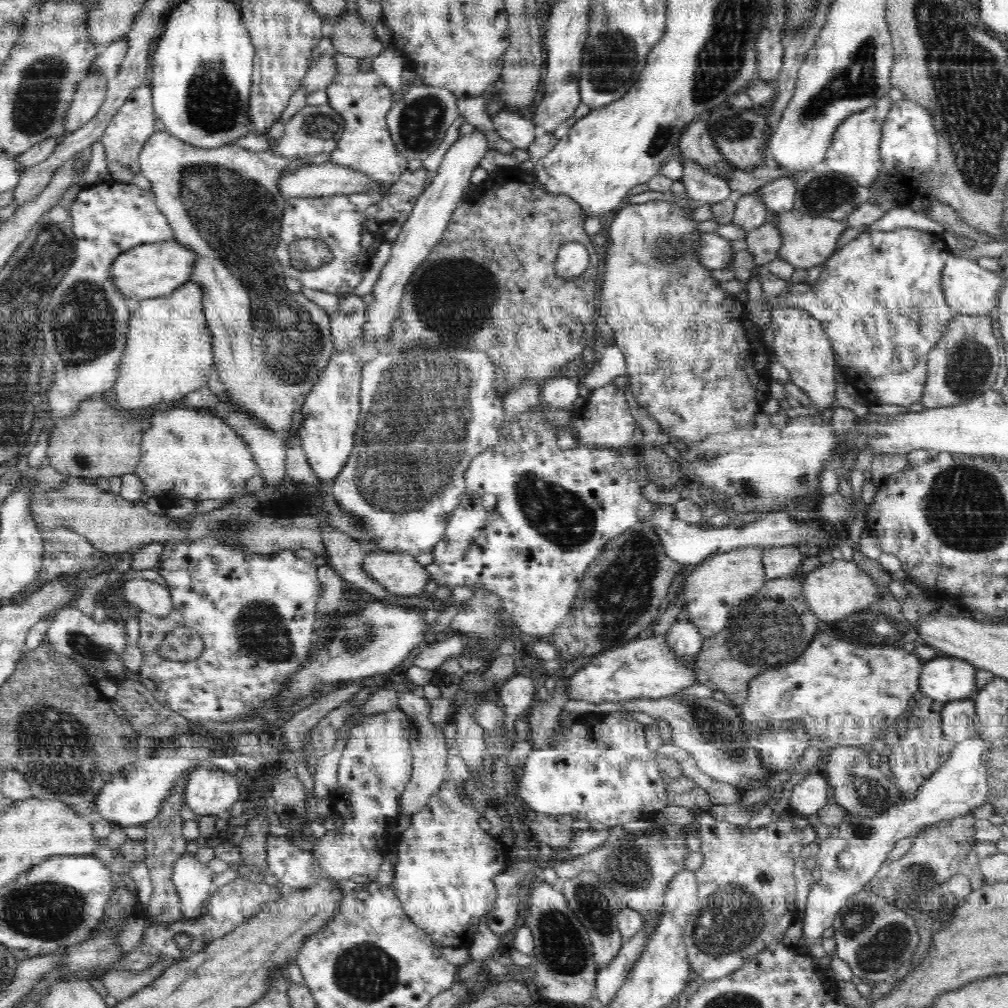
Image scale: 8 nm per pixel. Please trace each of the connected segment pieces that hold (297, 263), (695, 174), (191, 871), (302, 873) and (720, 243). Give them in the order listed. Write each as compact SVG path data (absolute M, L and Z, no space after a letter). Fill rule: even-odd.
M298 239L289 247L291 265L297 269L316 269L330 260L329 247L320 240Z
M685 160L684 174L680 180L686 187L684 196L699 204L712 206L728 199L732 192L722 177L707 172L704 167L689 160Z
M186 852L173 864L173 883L180 895L182 918L195 919L203 913L206 901L216 888L212 878L214 873L208 863L200 862L196 855Z
M269 835L266 838L266 852L269 872L273 873L278 882L282 882L286 889L308 888L325 878L312 852L293 845L285 835Z
M716 232L702 234L700 246L696 251L700 264L708 270L724 269L727 265L732 266L732 241L720 237Z

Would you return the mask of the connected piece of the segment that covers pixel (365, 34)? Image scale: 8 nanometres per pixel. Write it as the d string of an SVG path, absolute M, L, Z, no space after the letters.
M345 8L334 22L336 34L331 42L336 54L360 59L378 56L385 49L374 33L374 28L364 25L357 10Z

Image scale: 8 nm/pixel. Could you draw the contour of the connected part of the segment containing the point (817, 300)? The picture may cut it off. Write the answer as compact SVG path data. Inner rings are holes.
M900 228L899 230L890 230L889 232L875 231L860 234L856 239L852 240L839 251L835 251L831 257L825 262L825 269L820 277L812 285L812 289L805 293L789 293L784 292L776 296L768 297L768 306L770 311L774 311L779 307L798 308L808 312L816 320L822 323L824 332L829 336L832 343L833 352L840 357L840 364L842 372L845 376L846 382L851 384L857 394L864 398L867 403L875 404L892 404L896 406L910 406L914 403L919 403L922 398L922 393L925 389L925 380L927 379L927 362L930 350L936 346L936 342L940 342L946 326L952 322L952 318L957 316L957 313L946 303L944 289L940 285L940 278L942 278L942 270L946 266L948 257L951 255L948 247L944 243L940 233L923 232L915 230L914 228ZM908 349L914 354L915 364L912 368L900 370L900 364L896 363L896 350Z

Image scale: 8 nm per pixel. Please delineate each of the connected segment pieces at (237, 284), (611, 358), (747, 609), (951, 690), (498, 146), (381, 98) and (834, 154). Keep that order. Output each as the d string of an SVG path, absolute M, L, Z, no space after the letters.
M156 130L145 142L137 162L140 165L140 174L146 177L146 180L150 181L152 185L151 192L156 198L158 211L164 214L168 225L172 227L173 240L195 252L196 262L190 273L189 280L195 282L203 290L204 315L206 316L207 329L212 335L213 362L215 374L217 374L217 380L219 380L219 388L223 388L224 394L230 397L230 403L234 407L250 413L252 417L256 417L256 421L264 423L272 431L281 432L284 430L284 432L288 432L292 422L292 414L302 408L306 396L312 390L312 386L319 381L320 373L324 370L333 354L332 333L330 330L331 317L320 306L306 299L301 292L296 293L288 290L282 265L274 255L274 250L279 242L280 218L285 208L285 199L278 190L277 181L283 175L284 169L292 161L288 161L283 156L274 155L269 151L254 152L235 144L214 149L196 148L187 142L180 141L179 138L169 132Z
M608 344L601 350L601 354L602 358L595 362L583 380L583 385L590 390L606 386L617 376L627 373L624 353L615 344Z
M794 576L767 580L757 593L732 609L729 624L721 633L703 639L703 646L693 664L697 683L707 686L712 692L725 693L727 702L741 706L748 697L750 682L754 678L768 669L777 668L781 663L798 659L805 652L817 634L819 621L803 599L802 580L794 580Z
M938 655L924 662L919 695L943 703L973 697L977 688L976 672L976 666L964 660Z
M478 95L458 101L460 115L464 116L465 122L472 124L487 137L487 140L495 144L495 150L500 154L512 152L515 146L504 140L494 128L491 116L488 115L490 100L486 96Z
M372 70L367 73L361 71L355 74L338 73L325 90L329 105L342 115L345 122L342 136L331 152L331 162L354 168L378 183L385 185L398 183L407 170L408 162L397 152L387 127L386 115L395 102L392 99L392 89Z
M889 95L879 98L872 106L861 110L859 113L851 114L844 119L836 132L833 134L832 142L827 148L825 163L823 166L839 174L854 178L858 184L869 188L874 184L880 170L882 160L880 158L881 128L893 105Z

